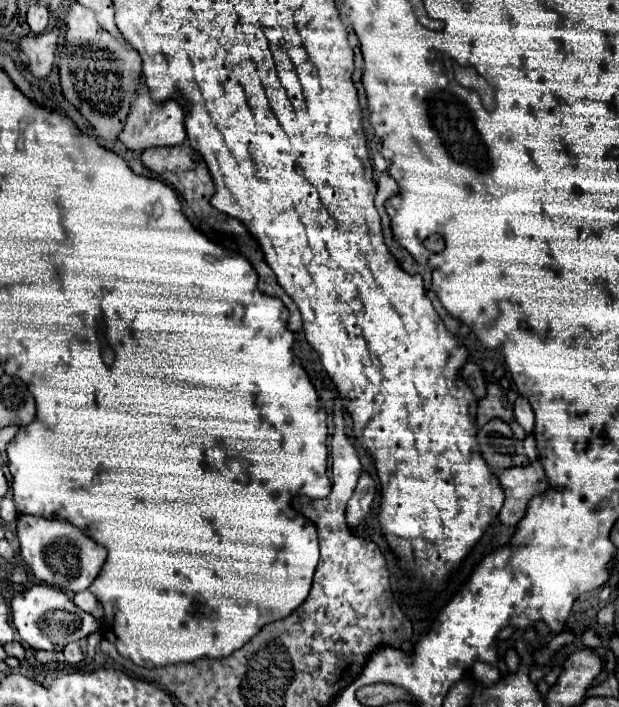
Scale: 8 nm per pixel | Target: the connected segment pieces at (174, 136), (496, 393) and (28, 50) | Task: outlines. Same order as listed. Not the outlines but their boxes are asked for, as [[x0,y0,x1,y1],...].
[[118,84,186,152],[478,386,516,426],[18,30,60,78]]

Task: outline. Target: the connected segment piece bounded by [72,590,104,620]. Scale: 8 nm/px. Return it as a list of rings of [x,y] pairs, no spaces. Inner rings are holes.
[[[90,590],[76,592],[72,600],[74,600],[74,604],[76,604],[76,606],[80,606],[84,612],[92,614],[92,616],[94,616],[94,618],[98,618],[98,620],[102,618],[102,614],[104,614],[104,612],[102,612],[102,604],[92,596],[92,592],[90,592]]]

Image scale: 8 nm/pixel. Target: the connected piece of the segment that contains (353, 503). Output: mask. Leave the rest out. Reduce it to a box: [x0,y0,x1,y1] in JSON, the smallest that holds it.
[346,472,376,512]

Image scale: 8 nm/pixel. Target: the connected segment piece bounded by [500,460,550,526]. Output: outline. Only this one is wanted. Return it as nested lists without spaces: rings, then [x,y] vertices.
[[[534,460],[524,468],[500,472],[500,484],[506,494],[504,506],[500,510],[500,522],[506,526],[516,526],[524,518],[528,502],[550,488],[546,486],[546,474],[540,460]]]

